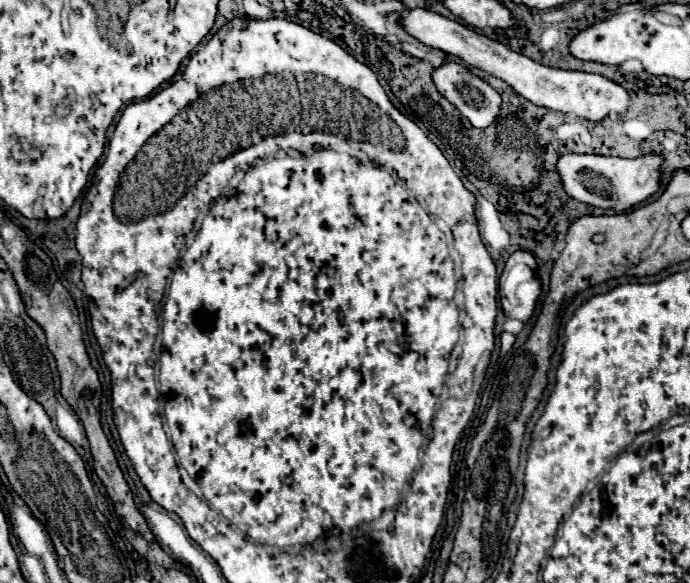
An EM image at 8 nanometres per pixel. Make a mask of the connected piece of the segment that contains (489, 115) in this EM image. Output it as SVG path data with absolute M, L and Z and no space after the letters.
M446 60L444 64L440 64L440 66L436 66L432 70L432 80L434 80L438 92L450 104L454 104L462 112L462 116L466 116L472 122L472 126L486 128L486 126L490 126L496 120L496 116L500 112L500 104L502 104L500 94L490 84L486 84L484 80L480 80L478 76L474 76L466 66L456 64L452 60Z

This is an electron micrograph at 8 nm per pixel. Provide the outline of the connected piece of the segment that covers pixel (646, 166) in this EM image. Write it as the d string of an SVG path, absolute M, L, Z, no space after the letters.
M566 154L558 160L558 174L568 196L578 202L606 208L614 212L624 212L634 208L648 198L652 198L660 188L660 166L664 164L664 154L646 154L638 158L612 158L594 154Z

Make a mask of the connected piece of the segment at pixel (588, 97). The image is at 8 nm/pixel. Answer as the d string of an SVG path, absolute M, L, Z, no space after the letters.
M412 8L408 10L406 16L402 16L398 20L398 24L414 38L418 38L422 44L442 50L450 56L458 56L460 60L464 60L470 66L476 66L500 80L504 80L508 86L512 86L514 92L518 92L520 96L524 96L526 100L530 100L536 106L548 108L548 110L556 110L562 114L570 114L570 116L578 116L590 122L602 122L606 120L610 114L624 114L630 106L630 96L628 90L600 74L588 74L588 72L570 72L570 70L560 70L560 68L548 68L540 62L534 62L514 50L510 50L508 46L490 40L488 36L462 26L456 20L444 18L436 12L424 10L424 8Z

